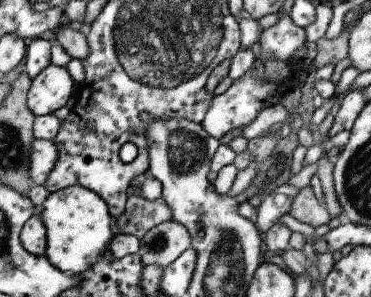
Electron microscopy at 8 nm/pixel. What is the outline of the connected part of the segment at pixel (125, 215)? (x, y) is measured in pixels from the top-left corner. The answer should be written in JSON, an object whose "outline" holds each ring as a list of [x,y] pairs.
{"outline":[[[130,190],[126,208],[114,221],[114,227],[117,233],[131,234],[141,239],[152,227],[171,219],[171,210],[162,197],[149,201],[143,196],[135,196]]]}

